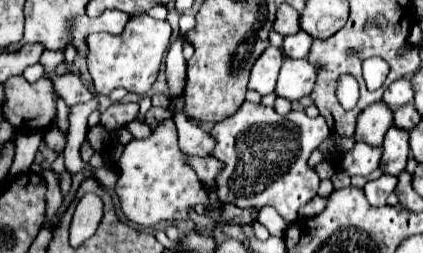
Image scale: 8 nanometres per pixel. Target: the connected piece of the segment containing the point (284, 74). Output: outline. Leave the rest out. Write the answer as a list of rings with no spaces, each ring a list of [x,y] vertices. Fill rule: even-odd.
[[[284,59],[276,83],[276,95],[288,101],[300,101],[302,97],[310,95],[314,81],[316,81],[316,67],[308,65],[308,59],[304,61]]]

